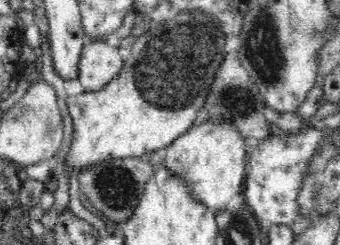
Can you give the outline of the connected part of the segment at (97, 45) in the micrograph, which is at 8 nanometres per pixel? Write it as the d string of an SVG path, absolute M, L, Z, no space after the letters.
M112 39L93 40L85 45L79 62L79 80L85 92L101 90L115 78L124 65L119 49Z

